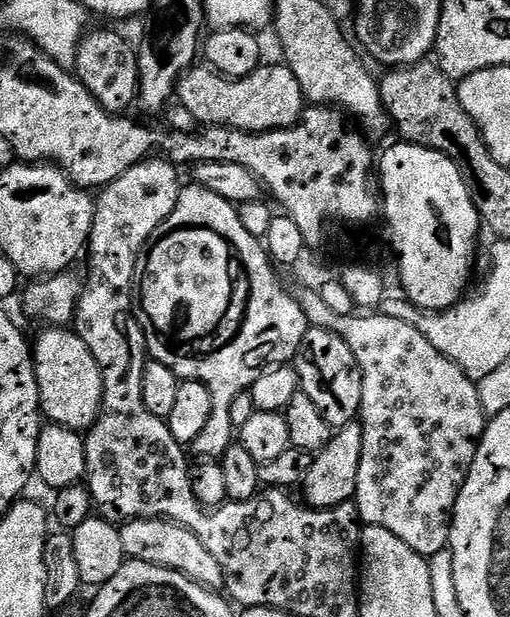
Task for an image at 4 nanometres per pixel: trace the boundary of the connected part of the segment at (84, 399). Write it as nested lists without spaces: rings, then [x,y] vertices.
[[[47,326],[45,330],[46,332],[32,343],[34,372],[43,416],[50,423],[59,423],[61,427],[79,433],[89,432],[102,411],[104,381],[100,365],[96,365],[92,349],[84,345],[77,330],[52,326]]]

